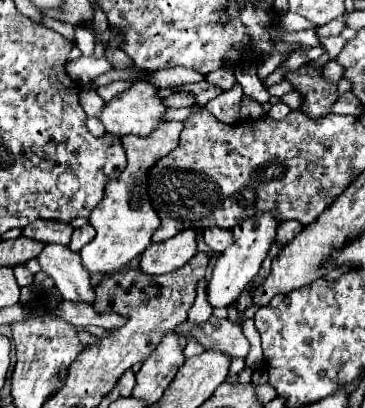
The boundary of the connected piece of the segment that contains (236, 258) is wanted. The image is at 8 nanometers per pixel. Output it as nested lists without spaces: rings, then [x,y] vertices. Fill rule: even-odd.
[[[261,214],[261,216],[255,216],[255,218],[243,220],[241,226],[233,228],[235,244],[231,244],[231,248],[221,252],[221,256],[215,262],[213,276],[207,284],[207,302],[213,308],[223,308],[223,306],[233,304],[239,298],[239,294],[243,292],[243,288],[255,278],[255,274],[261,268],[261,262],[265,260],[265,256],[267,256],[267,252],[273,244],[277,226],[279,226],[277,218],[273,218],[271,214]]]

